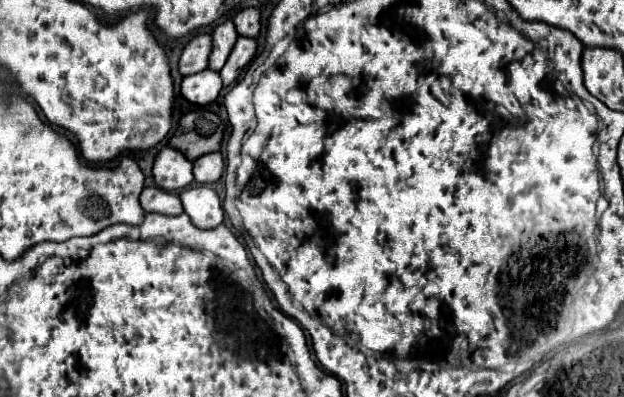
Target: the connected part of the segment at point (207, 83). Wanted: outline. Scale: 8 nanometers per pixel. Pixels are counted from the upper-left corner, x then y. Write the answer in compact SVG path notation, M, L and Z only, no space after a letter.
M206 68L198 74L192 76L184 76L182 84L180 84L180 92L186 100L190 100L192 104L210 104L218 98L222 90L222 80L220 74Z

